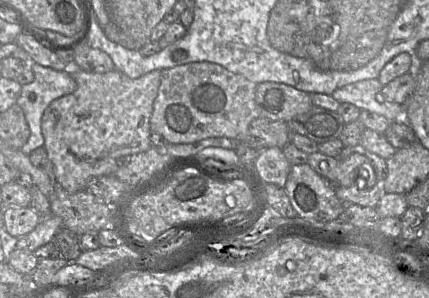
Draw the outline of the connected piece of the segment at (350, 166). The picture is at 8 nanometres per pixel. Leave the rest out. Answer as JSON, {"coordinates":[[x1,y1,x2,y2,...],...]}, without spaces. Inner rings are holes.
{"coordinates":[[319,151,308,155,307,164,324,179,329,178,340,182,340,185,334,186,353,185,358,176,357,172,360,171,359,167,371,165,369,160,360,154,351,154,347,158,341,159]]}

